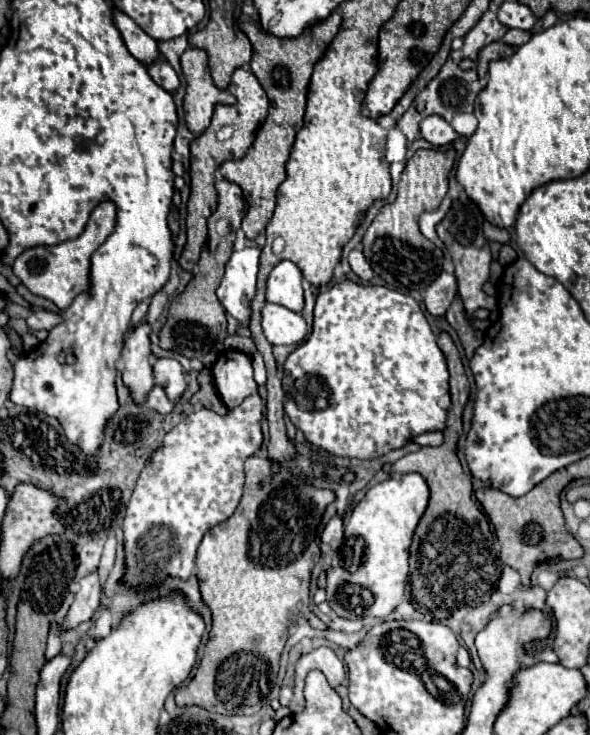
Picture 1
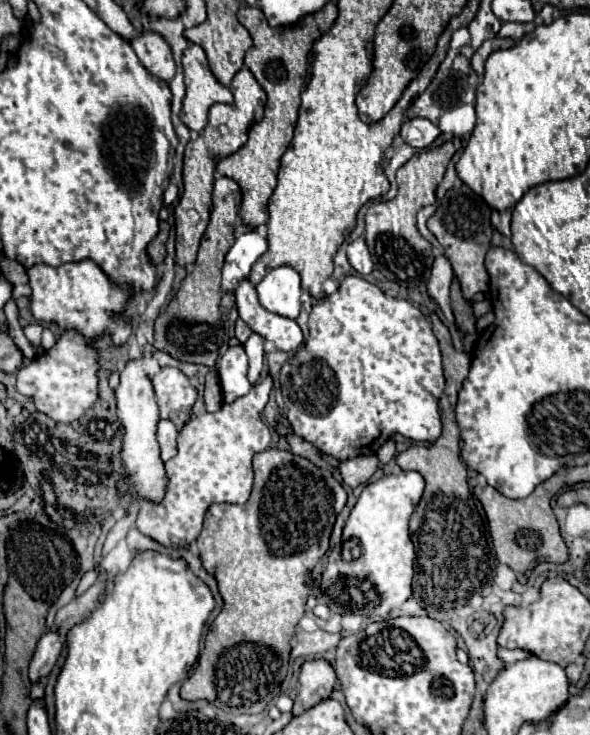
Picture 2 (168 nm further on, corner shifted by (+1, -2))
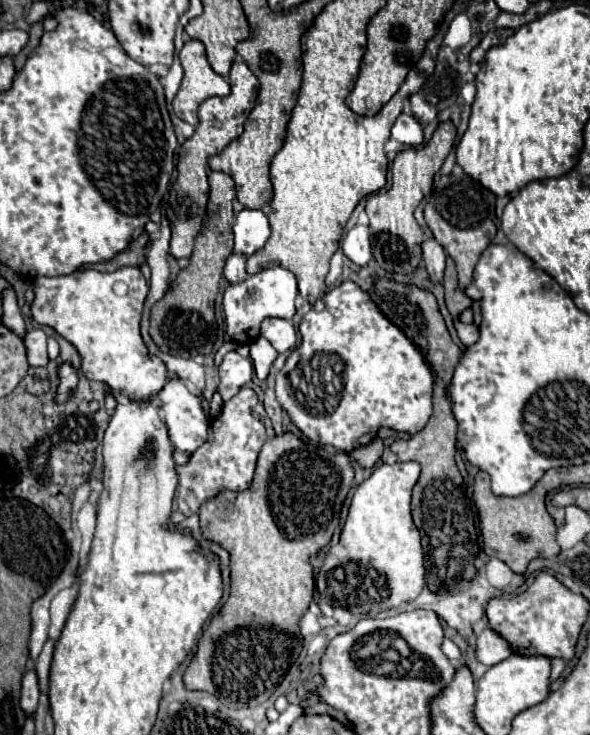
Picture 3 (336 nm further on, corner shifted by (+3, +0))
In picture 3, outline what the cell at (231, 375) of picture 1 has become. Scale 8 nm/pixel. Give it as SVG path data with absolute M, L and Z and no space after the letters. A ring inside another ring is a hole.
M236 350L228 352L220 364L220 386L218 392L222 400L230 400L238 390L250 384L254 374L254 366L248 358L242 358Z

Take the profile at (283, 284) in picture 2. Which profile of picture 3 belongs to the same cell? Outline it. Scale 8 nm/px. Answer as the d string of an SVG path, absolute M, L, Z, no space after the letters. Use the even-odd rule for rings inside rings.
M280 266L252 274L238 284L230 284L224 290L224 300L222 300L228 336L238 344L254 342L260 334L260 324L264 318L290 320L296 314L296 308L294 308L296 296L298 296L296 278L292 276L292 272L288 272L286 268L280 268Z

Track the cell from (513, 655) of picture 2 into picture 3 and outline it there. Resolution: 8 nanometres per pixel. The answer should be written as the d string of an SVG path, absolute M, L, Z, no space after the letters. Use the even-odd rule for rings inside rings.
M490 628L482 630L482 634L476 638L478 662L482 662L486 666L494 666L494 664L506 660L508 656L512 656L510 644L502 636L496 636L496 632L492 632Z

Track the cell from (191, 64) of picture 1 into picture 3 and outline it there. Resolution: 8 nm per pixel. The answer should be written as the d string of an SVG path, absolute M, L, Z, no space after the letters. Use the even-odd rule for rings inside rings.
M190 40L180 50L180 62L184 68L184 80L180 90L174 96L174 112L180 120L196 126L198 124L198 106L210 96L228 96L230 84L224 76L216 74L208 60L206 50L200 40Z

